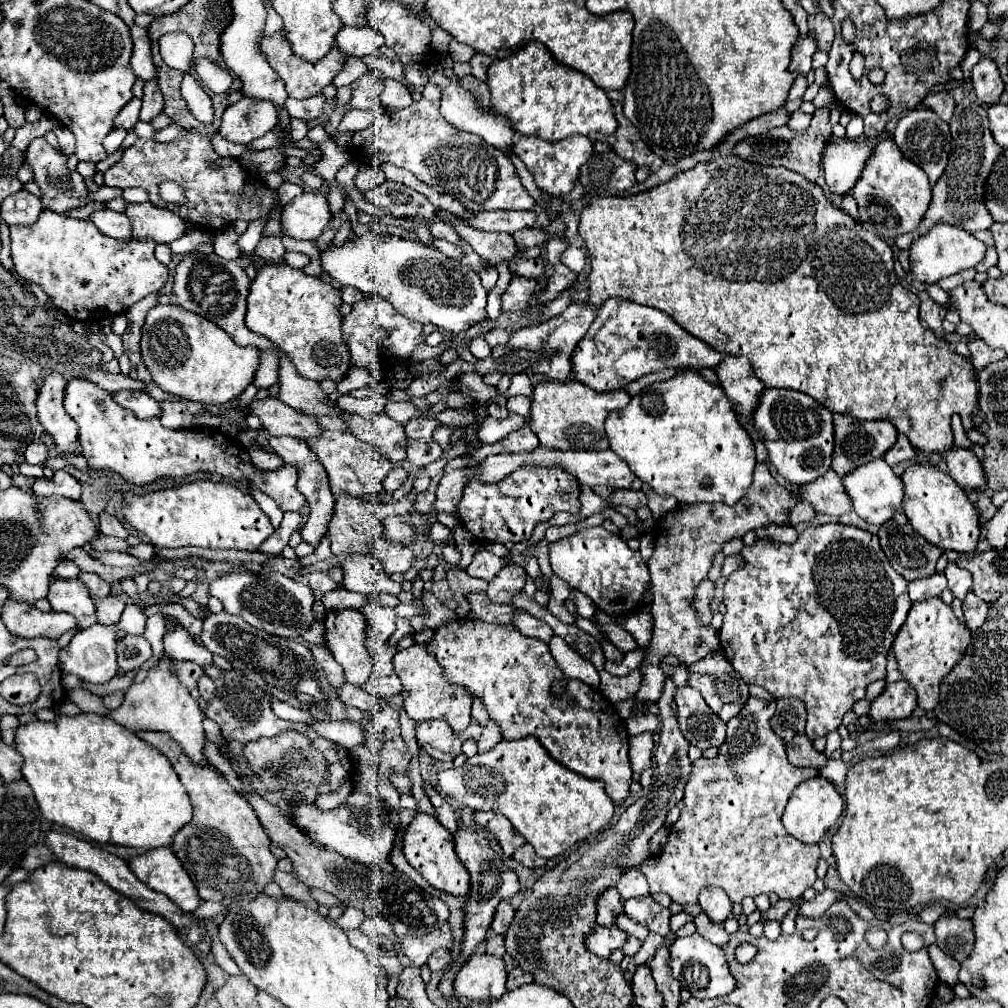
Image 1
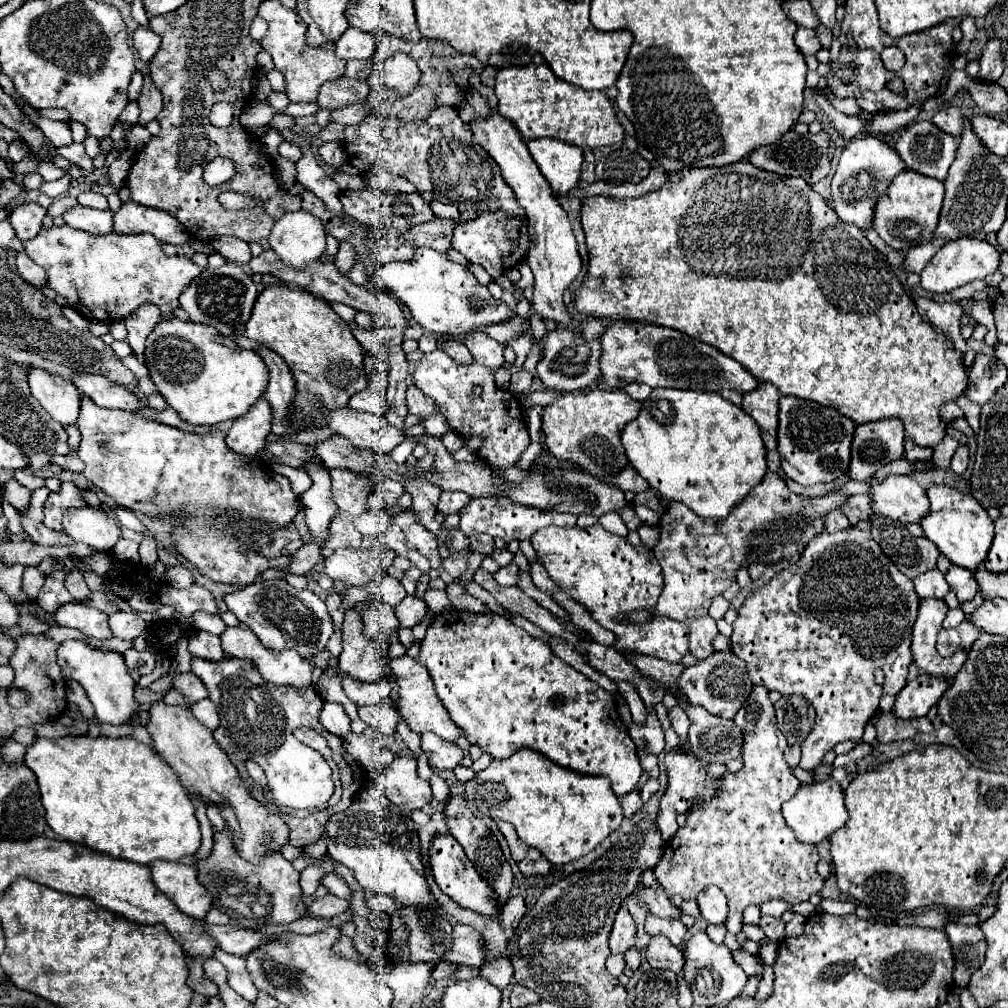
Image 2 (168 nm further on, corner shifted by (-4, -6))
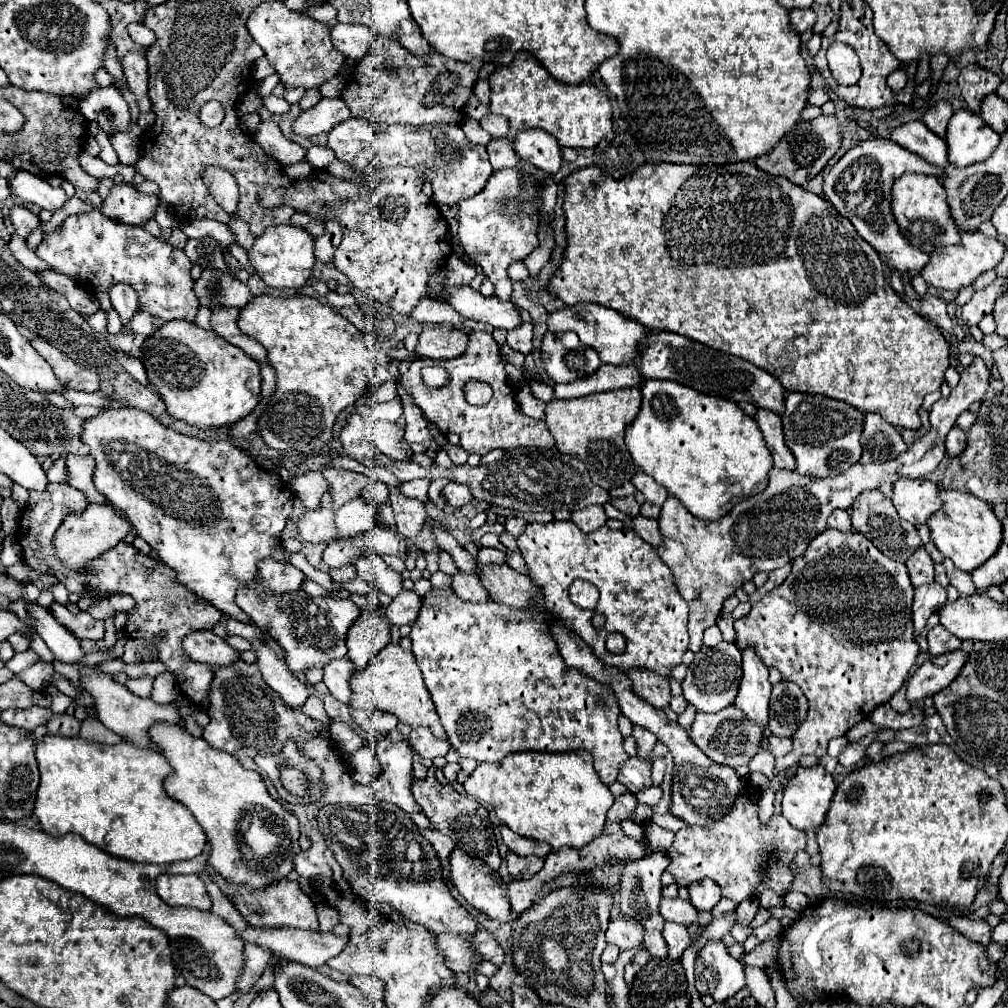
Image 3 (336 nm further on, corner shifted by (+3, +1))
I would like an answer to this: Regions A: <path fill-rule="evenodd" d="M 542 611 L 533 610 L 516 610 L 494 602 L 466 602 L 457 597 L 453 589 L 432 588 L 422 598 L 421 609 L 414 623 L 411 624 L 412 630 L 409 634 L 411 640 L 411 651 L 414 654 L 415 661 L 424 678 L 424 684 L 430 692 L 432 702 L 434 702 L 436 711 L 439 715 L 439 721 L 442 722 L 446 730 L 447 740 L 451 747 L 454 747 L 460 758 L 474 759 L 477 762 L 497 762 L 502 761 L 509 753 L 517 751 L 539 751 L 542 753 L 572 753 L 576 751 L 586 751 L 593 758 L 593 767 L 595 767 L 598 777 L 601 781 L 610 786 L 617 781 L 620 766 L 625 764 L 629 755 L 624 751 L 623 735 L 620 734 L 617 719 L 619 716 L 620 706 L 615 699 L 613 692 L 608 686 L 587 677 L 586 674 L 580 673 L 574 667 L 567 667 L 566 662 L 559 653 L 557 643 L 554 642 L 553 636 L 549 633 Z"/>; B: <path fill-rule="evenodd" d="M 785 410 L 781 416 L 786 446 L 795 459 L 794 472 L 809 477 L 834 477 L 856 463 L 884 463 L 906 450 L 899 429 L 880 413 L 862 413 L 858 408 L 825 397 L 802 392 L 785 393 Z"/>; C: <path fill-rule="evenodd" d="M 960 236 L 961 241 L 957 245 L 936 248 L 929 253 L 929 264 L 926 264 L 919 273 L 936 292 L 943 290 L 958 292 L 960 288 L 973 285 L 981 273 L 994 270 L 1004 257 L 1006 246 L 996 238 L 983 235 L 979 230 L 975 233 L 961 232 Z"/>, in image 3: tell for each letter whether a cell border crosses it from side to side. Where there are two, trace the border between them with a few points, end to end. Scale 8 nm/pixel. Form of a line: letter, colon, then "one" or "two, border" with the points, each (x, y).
A: one
B: two, border (865, 413), (860, 434), (861, 453), (858, 458), (859, 461)
C: one

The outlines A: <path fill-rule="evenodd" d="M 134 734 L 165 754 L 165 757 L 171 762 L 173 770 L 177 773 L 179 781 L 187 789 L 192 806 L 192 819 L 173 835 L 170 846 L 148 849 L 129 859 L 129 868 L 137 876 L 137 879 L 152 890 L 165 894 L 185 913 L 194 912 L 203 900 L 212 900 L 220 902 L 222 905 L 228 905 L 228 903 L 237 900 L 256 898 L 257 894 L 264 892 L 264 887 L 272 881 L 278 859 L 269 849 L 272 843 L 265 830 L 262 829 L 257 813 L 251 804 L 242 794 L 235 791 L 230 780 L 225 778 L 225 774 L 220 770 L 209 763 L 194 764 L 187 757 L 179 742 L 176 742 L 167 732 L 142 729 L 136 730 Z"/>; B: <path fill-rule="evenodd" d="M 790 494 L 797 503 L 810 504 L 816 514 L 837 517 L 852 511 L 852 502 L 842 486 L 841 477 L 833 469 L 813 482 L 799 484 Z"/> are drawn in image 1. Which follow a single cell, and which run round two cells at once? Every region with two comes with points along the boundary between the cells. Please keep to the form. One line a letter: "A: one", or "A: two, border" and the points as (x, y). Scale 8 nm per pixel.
A: two, border (170, 846), (172, 853), (193, 883), (200, 901)
B: one

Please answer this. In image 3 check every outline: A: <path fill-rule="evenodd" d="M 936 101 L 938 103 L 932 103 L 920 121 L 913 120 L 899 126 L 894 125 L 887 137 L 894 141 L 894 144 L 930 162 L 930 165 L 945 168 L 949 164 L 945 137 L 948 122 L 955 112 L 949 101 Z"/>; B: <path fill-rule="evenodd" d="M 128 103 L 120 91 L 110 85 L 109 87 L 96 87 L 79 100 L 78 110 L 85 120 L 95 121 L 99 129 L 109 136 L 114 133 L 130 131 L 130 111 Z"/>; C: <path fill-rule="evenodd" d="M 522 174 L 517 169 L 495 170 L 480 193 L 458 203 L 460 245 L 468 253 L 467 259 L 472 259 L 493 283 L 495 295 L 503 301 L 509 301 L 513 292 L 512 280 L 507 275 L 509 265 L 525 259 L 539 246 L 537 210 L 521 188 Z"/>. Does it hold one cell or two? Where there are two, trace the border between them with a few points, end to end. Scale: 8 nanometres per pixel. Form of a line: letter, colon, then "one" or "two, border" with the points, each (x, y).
A: two, border (921, 119), (931, 131), (944, 138)
B: one
C: one

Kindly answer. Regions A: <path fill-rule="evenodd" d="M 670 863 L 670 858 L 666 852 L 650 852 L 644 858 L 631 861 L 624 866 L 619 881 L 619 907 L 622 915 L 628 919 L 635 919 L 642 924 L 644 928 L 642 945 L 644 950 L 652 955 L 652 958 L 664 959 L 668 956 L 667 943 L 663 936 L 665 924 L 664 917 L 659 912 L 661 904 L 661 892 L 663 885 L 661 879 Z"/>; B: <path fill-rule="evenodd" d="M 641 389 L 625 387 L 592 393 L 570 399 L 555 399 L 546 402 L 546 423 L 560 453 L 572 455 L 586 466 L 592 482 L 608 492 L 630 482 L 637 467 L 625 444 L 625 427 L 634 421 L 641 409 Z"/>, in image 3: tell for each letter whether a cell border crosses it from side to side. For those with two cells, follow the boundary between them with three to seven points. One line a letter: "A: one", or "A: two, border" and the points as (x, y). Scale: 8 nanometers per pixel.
A: one
B: one

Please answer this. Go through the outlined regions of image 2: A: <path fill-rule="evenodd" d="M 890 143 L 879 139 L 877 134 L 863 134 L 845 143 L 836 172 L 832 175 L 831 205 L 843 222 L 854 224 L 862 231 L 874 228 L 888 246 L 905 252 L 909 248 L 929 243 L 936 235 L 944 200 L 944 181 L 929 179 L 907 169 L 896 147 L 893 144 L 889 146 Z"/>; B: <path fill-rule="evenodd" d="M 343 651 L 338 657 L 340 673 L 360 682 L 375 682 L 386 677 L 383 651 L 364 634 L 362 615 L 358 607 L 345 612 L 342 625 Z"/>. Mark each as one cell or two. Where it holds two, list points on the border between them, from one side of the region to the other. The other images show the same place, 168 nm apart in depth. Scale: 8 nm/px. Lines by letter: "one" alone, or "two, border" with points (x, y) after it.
A: two, border (908, 169), (902, 171), (888, 184), (886, 190), (876, 202), (873, 208), (874, 227)
B: one

